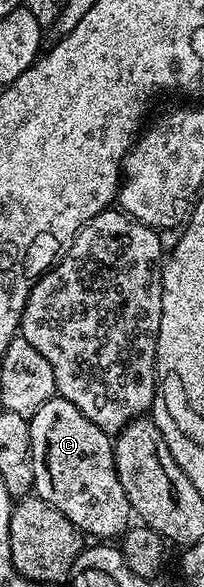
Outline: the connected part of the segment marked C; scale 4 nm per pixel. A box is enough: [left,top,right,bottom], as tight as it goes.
[31,398,133,542]

